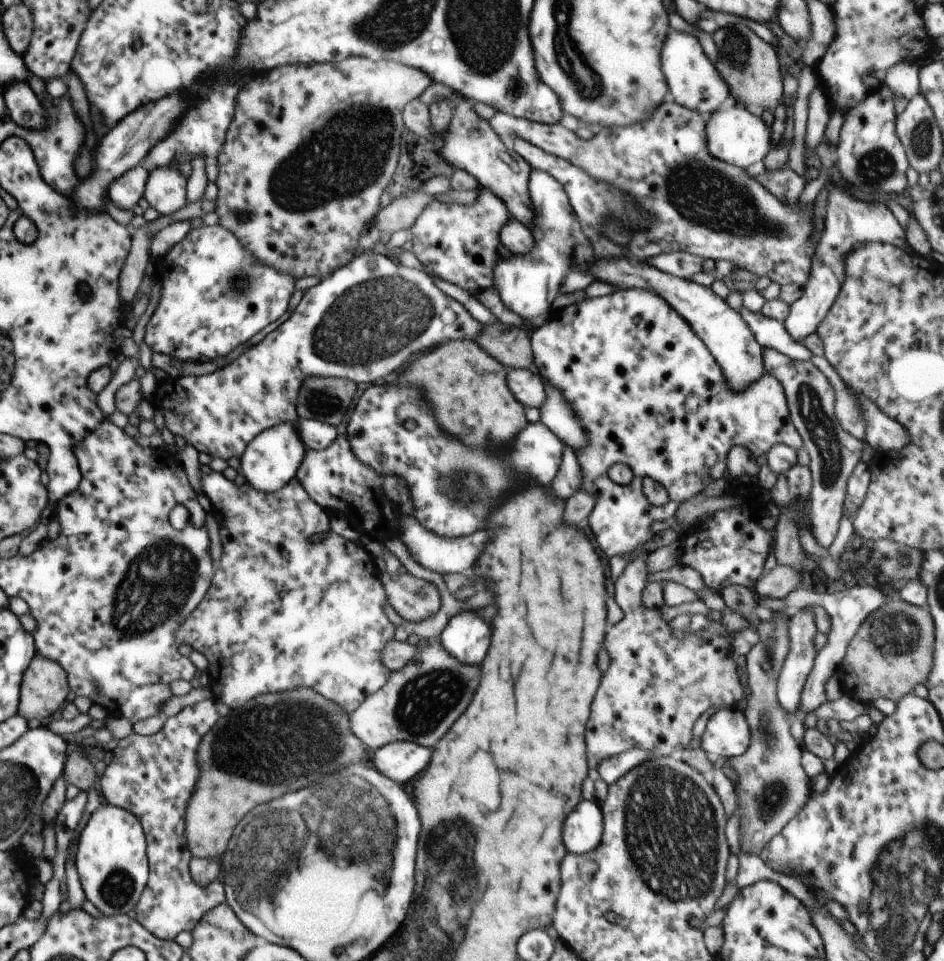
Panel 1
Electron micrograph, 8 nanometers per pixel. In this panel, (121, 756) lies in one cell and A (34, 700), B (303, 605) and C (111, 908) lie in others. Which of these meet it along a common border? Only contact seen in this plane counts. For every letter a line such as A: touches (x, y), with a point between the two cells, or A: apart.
A: apart
B: touches (222, 702)
C: touches (146, 846)

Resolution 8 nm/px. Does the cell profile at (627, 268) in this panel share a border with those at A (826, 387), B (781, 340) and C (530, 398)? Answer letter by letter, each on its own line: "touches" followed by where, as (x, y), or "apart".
A: touches (763, 360)
B: touches (750, 330)
C: apart

